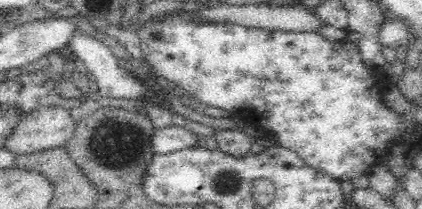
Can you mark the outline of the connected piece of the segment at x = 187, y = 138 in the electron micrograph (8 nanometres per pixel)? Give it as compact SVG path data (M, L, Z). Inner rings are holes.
M169 125L155 128L150 135L149 145L154 154L164 154L192 147L200 142L200 140L192 132L184 129L184 127Z

